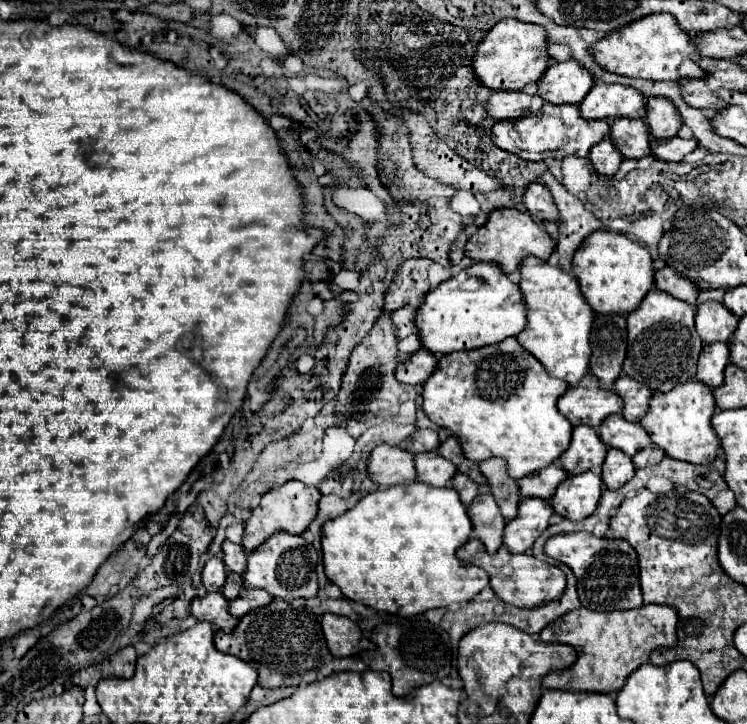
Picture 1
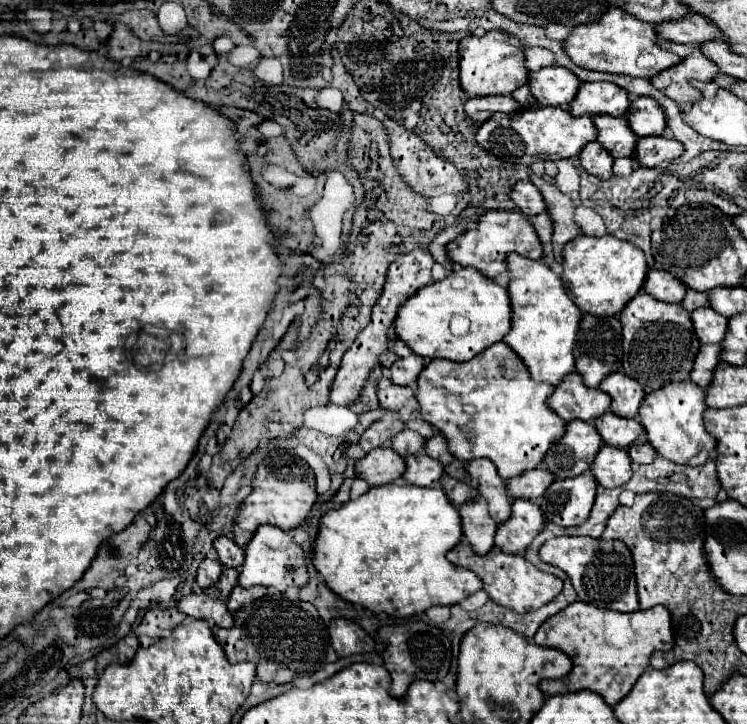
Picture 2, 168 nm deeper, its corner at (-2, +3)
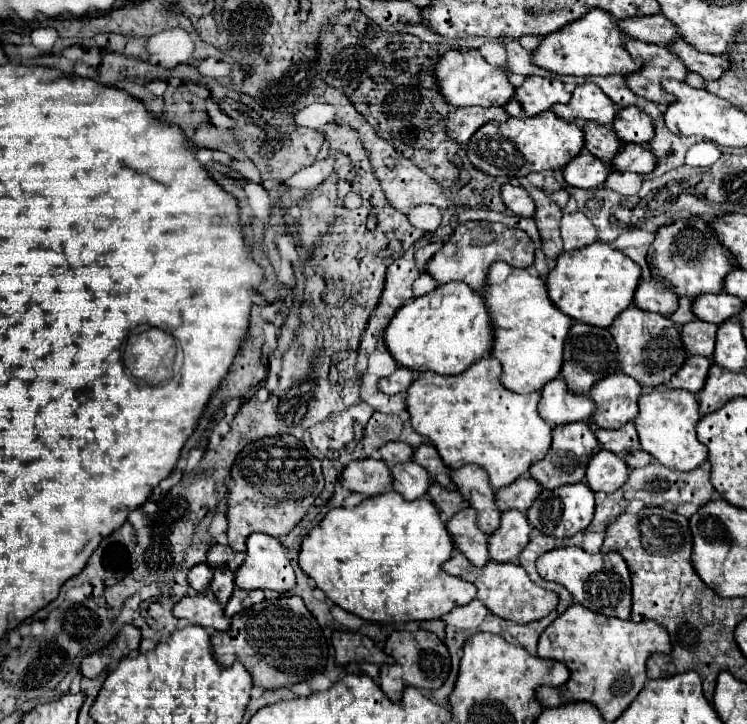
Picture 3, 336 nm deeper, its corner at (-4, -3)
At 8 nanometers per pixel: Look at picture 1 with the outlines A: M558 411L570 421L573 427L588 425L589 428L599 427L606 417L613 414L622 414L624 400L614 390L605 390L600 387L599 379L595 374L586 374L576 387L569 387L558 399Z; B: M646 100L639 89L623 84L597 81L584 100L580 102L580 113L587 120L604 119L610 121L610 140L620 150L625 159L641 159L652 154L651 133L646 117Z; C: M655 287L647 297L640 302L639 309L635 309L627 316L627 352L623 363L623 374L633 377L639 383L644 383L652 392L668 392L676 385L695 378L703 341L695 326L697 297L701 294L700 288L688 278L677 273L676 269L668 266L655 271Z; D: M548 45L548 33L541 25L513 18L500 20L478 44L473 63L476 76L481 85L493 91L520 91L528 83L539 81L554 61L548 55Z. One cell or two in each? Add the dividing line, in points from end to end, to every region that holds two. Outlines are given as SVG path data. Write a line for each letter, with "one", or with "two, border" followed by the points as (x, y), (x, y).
A: one
B: two, border (644, 119), (619, 117), (613, 118), (610, 121)
C: two, border (655, 288), (660, 288), (672, 296), (676, 296), (695, 306)
D: one

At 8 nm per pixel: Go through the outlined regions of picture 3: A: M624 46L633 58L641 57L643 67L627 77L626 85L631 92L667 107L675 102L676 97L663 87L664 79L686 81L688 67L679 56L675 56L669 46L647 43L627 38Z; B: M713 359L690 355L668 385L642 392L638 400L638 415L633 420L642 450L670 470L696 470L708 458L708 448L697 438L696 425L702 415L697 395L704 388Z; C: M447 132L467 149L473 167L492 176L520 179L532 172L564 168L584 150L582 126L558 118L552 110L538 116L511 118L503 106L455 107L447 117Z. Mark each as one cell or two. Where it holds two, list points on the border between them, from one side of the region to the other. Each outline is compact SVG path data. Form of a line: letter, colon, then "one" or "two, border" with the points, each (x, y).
A: one
B: two, border (666, 386), (687, 389), (696, 395)
C: two, border (510, 117), (504, 121), (487, 121), (469, 138), (464, 146)

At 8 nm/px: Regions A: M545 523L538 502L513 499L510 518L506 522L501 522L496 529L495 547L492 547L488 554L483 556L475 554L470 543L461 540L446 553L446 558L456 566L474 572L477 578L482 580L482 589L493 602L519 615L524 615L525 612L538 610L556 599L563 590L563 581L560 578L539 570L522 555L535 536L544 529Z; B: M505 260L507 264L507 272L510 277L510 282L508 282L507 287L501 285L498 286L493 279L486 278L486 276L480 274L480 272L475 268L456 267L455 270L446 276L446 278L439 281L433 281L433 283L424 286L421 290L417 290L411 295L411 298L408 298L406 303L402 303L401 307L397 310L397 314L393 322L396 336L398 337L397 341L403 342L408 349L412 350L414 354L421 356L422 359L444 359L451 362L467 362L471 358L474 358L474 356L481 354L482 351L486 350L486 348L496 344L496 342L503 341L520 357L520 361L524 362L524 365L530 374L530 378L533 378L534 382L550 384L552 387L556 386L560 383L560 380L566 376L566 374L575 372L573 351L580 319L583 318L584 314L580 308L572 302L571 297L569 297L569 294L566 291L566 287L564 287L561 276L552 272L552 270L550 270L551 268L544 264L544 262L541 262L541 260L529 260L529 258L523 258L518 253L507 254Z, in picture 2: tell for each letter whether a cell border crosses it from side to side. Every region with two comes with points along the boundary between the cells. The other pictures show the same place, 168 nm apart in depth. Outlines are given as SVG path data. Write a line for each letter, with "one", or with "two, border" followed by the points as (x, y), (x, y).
A: two, border (495, 547), (506, 553), (521, 554)
B: two, border (507, 287), (506, 293), (509, 297), (511, 313), (510, 326), (503, 336), (503, 340)

